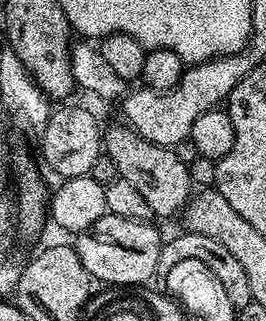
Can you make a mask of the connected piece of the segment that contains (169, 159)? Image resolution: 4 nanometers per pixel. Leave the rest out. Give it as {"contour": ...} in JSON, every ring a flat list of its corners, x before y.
{"contour":[[117,122,109,132,107,129,103,133,102,148,110,162,114,162,117,177,134,185,157,217,183,213,185,204,194,195,194,185,188,165,180,161,176,151,146,142,146,138,139,136,123,122]]}

